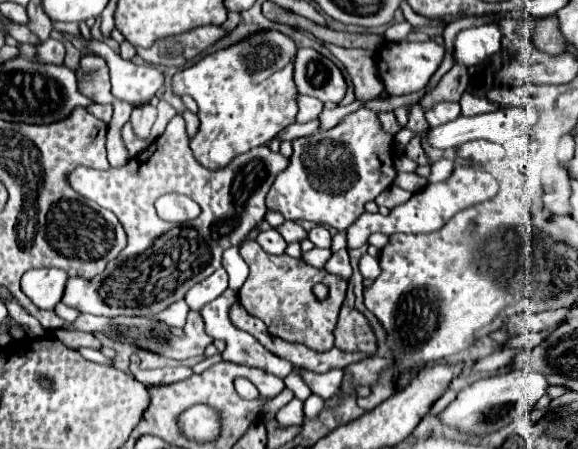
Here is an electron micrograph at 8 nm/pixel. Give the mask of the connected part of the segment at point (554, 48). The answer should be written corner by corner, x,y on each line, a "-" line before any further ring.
554,16
534,20
532,42
536,44
536,48
542,48
544,52
550,52
550,54
562,54
562,40
558,40
560,34
562,32
560,32
558,20

